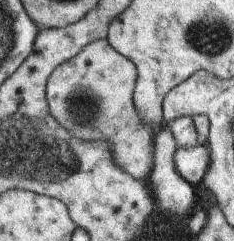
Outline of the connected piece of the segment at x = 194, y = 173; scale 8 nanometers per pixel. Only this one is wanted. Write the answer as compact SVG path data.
M197 144L192 148L176 148L174 166L181 177L191 185L199 185L210 164L207 144Z

